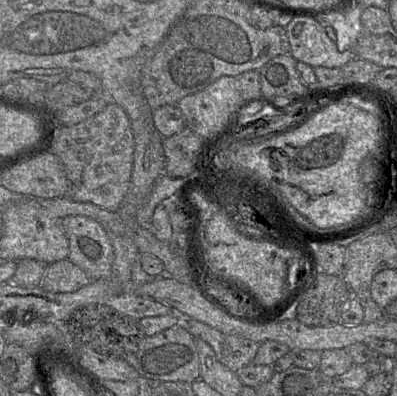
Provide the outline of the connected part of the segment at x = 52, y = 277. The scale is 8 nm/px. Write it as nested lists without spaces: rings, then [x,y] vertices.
[[[66,258],[49,264],[40,286],[53,293],[70,293],[90,282],[85,272]]]

